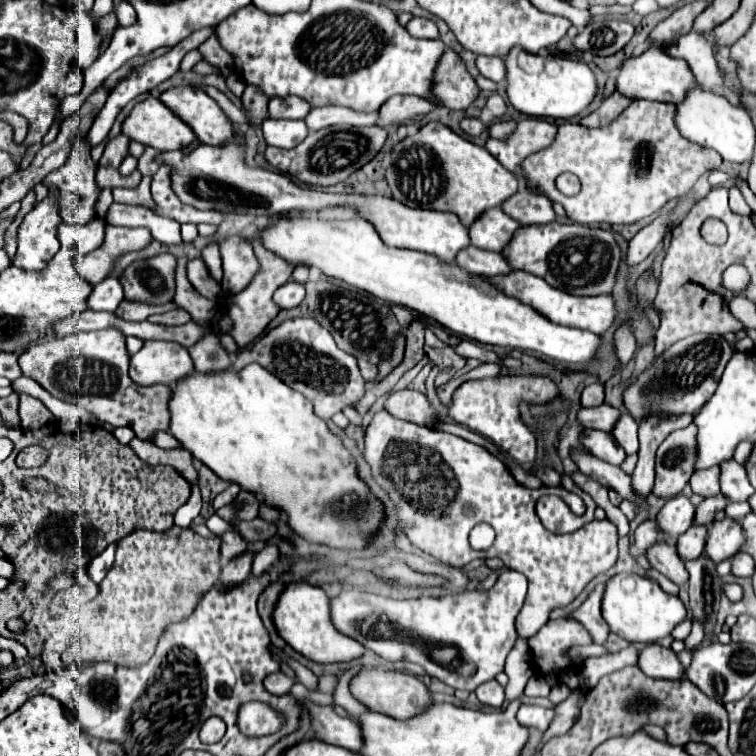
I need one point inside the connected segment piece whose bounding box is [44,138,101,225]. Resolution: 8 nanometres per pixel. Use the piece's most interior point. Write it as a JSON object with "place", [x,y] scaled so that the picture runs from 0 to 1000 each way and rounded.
{"place":[101,239]}

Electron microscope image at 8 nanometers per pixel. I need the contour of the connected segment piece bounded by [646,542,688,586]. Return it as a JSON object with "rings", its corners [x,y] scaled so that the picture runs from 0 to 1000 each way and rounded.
{"rings":[[[865,720],[857,730],[854,738],[860,741],[862,751],[868,751],[873,759],[878,759],[881,765],[886,765],[892,772],[902,775],[910,770],[910,757],[902,746],[902,741],[897,738],[894,725],[876,725],[876,720]]]}

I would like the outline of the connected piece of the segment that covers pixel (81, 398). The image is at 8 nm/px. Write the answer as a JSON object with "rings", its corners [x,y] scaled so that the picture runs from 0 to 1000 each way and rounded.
{"rings":[[[135,434],[122,439],[103,439],[85,447],[40,458],[26,468],[29,495],[45,500],[69,524],[106,534],[124,545],[130,558],[148,563],[172,563],[183,579],[201,582],[206,569],[222,569],[222,529],[225,516],[206,516],[204,511],[183,511],[169,497],[172,471],[167,466],[164,442],[156,434]]]}

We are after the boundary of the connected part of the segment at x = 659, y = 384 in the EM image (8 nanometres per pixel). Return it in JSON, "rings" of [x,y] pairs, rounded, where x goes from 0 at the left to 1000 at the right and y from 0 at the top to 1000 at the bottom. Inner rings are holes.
{"rings":[[[918,442],[878,466],[876,476],[865,476],[847,500],[825,519],[825,534],[841,556],[857,548],[918,548],[947,519],[950,503],[971,468],[971,458],[952,442]]]}

